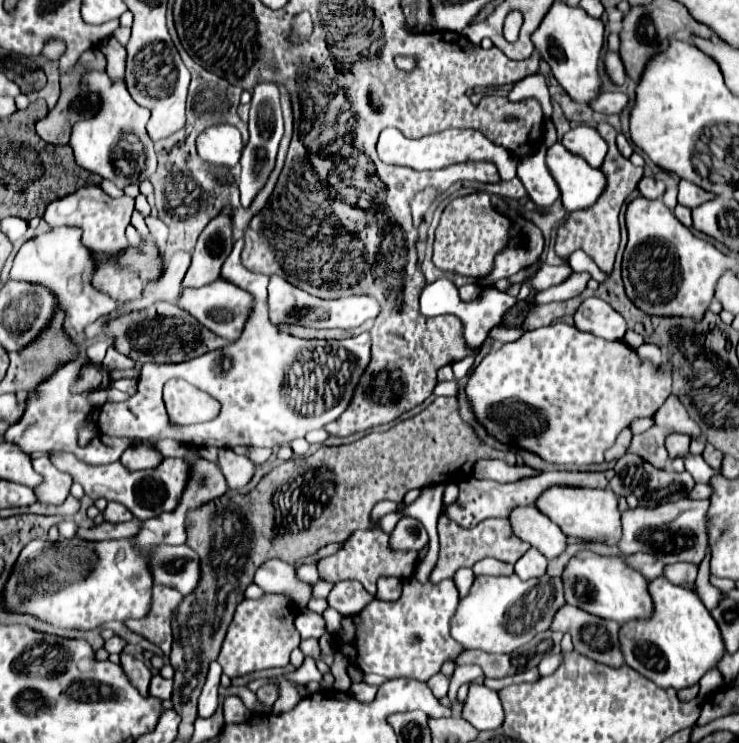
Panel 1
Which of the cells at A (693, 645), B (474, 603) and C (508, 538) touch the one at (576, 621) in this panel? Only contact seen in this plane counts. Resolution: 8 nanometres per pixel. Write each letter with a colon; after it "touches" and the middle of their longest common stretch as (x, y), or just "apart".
A: touches (618, 645)
B: touches (554, 614)
C: apart

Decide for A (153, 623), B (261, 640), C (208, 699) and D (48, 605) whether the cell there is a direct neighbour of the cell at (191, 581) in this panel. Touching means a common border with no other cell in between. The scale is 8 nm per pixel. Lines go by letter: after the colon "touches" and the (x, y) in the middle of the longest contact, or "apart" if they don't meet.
A: touches (170, 587)
B: apart
C: apart
D: touches (149, 570)

